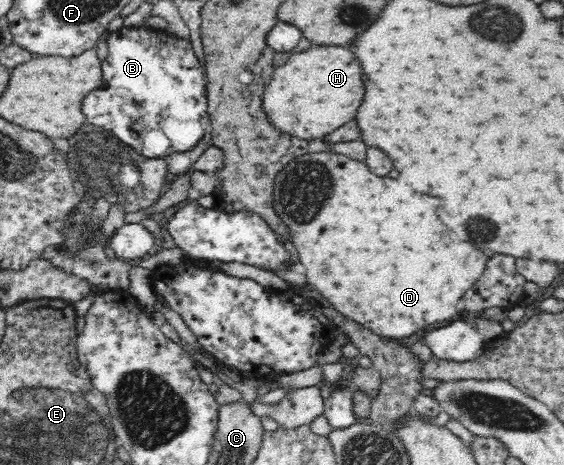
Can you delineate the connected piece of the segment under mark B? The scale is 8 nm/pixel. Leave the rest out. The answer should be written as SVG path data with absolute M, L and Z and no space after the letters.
M123 26L118 28L118 30L108 31L108 55L102 63L102 82L98 88L94 88L92 92L82 100L82 113L84 113L85 122L88 124L96 124L96 126L101 129L112 130L112 133L118 135L120 139L126 142L128 148L132 147L140 153L142 156L148 158L166 158L169 154L174 154L175 152L188 152L192 150L204 134L210 131L211 122L209 120L209 114L207 111L207 92L206 92L206 83L207 78L205 75L205 66L201 65L201 62L198 61L194 50L192 49L191 40L184 40L183 38L178 38L170 31L160 31L152 30L145 26L140 27L127 27Z

